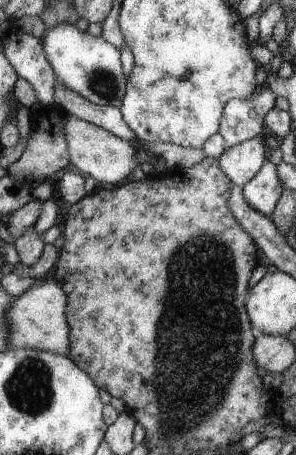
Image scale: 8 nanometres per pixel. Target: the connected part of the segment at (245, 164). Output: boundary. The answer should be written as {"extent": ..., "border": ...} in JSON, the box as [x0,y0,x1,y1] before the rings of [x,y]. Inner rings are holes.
{"extent":[219,136,265,186],"border":[[[257,136],[228,147],[219,157],[219,165],[235,186],[245,186],[265,163],[265,137]]]}

